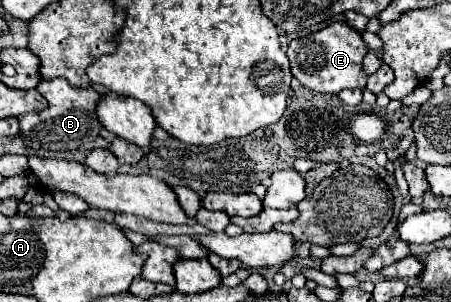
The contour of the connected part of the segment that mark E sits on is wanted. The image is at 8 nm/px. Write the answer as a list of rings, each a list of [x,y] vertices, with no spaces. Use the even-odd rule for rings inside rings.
[[[332,23],[326,29],[312,33],[308,37],[296,37],[286,55],[292,65],[292,75],[308,89],[318,93],[340,93],[342,89],[356,89],[366,85],[366,75],[362,71],[362,59],[366,55],[366,45],[360,31],[348,23]]]

